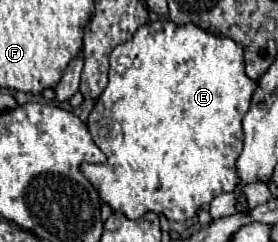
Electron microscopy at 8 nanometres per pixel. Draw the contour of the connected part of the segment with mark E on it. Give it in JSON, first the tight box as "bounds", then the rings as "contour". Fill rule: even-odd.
{"bounds":[81,19,259,221],"contour":[[[171,19],[147,23],[111,53],[109,83],[87,121],[93,141],[107,155],[107,161],[103,165],[83,165],[81,171],[97,187],[101,199],[129,219],[139,219],[147,211],[161,213],[171,221],[191,219],[213,197],[231,193],[239,185],[235,163],[245,139],[241,119],[249,111],[257,87],[259,81],[245,75],[243,47],[233,39],[213,35],[193,23],[175,25]],[[123,57],[129,59],[129,65],[121,63]]]}

